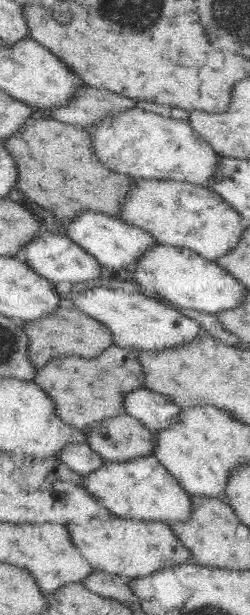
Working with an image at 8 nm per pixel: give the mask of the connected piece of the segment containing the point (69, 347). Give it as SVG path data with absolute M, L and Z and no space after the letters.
M59 307L53 314L41 320L22 321L23 333L29 339L30 360L37 367L43 367L51 359L60 355L73 355L83 358L97 357L107 351L114 344L114 335L102 322L87 317L77 308Z

